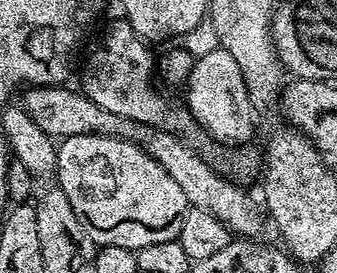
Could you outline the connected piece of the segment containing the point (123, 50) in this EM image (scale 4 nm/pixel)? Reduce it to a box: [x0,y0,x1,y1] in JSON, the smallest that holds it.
[80,20,191,133]

